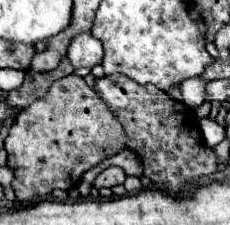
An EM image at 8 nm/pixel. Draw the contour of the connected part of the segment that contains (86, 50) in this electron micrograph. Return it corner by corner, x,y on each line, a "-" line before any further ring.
86,32
72,40
66,56
74,68
94,68
102,62
102,44

